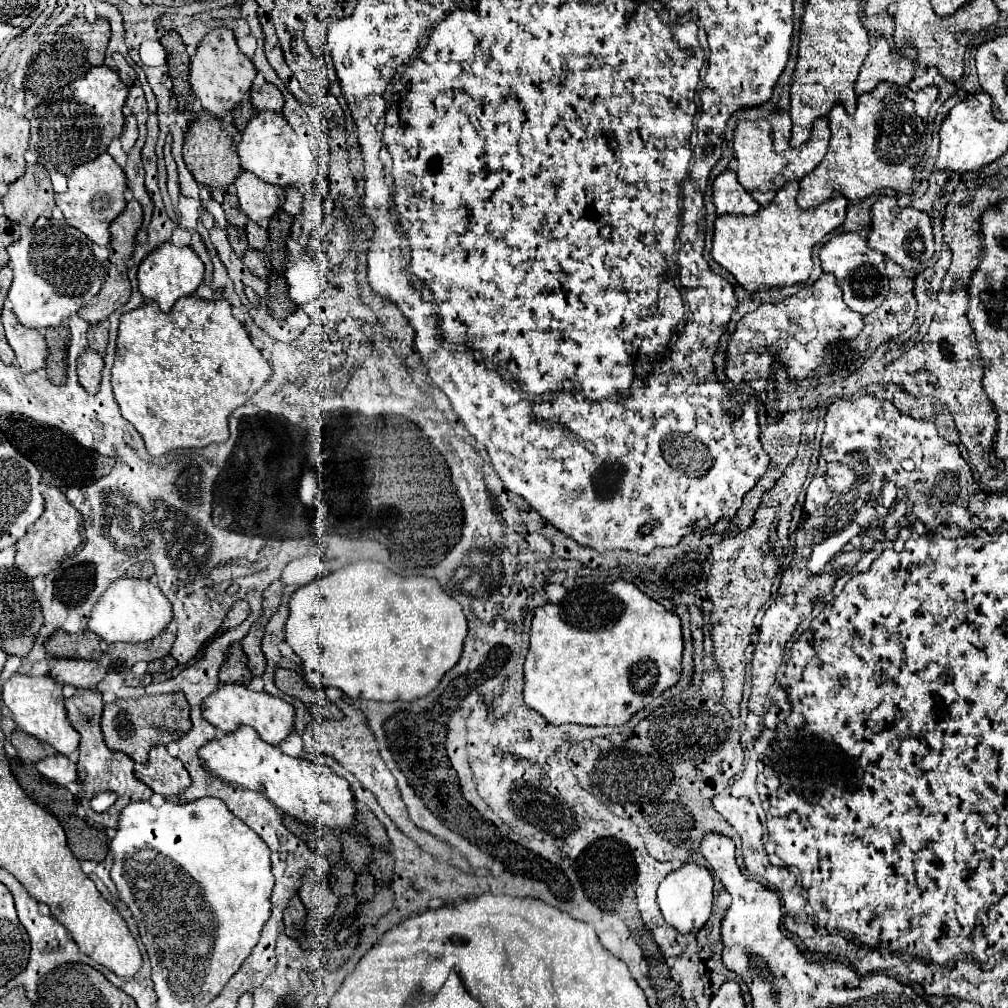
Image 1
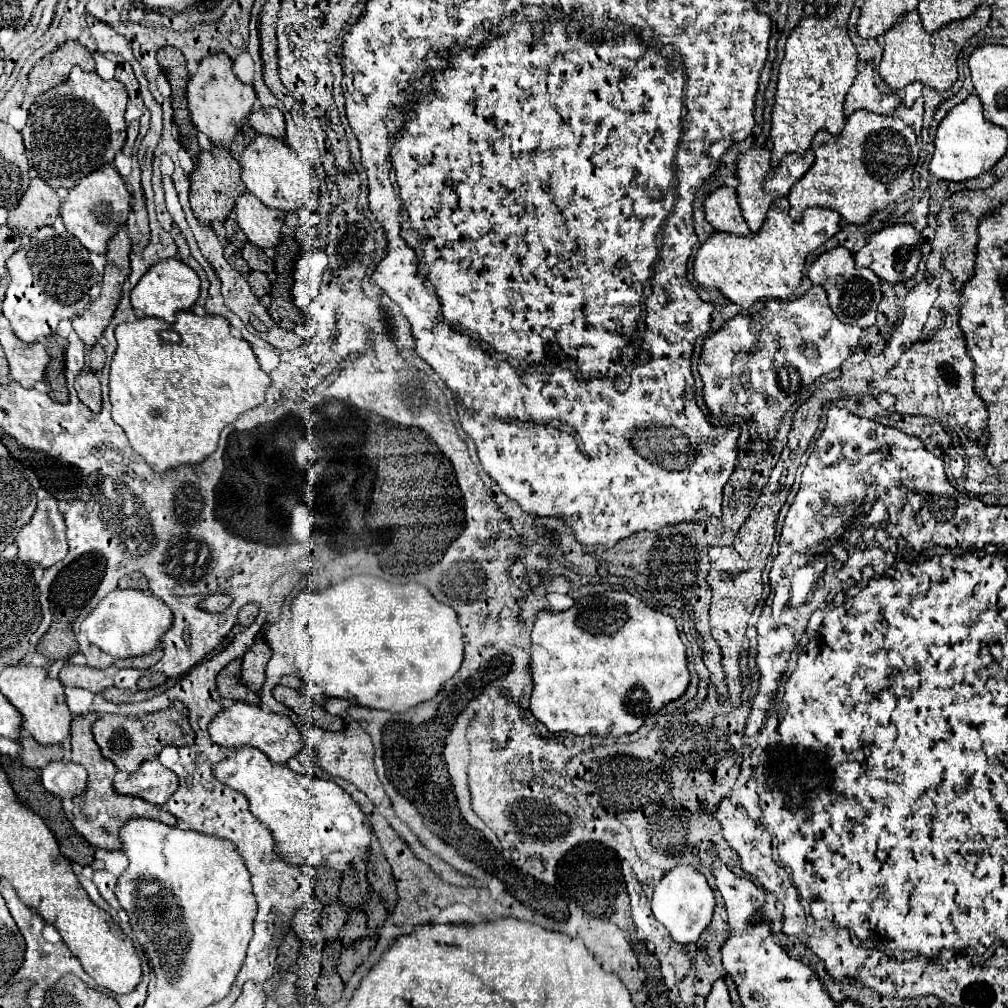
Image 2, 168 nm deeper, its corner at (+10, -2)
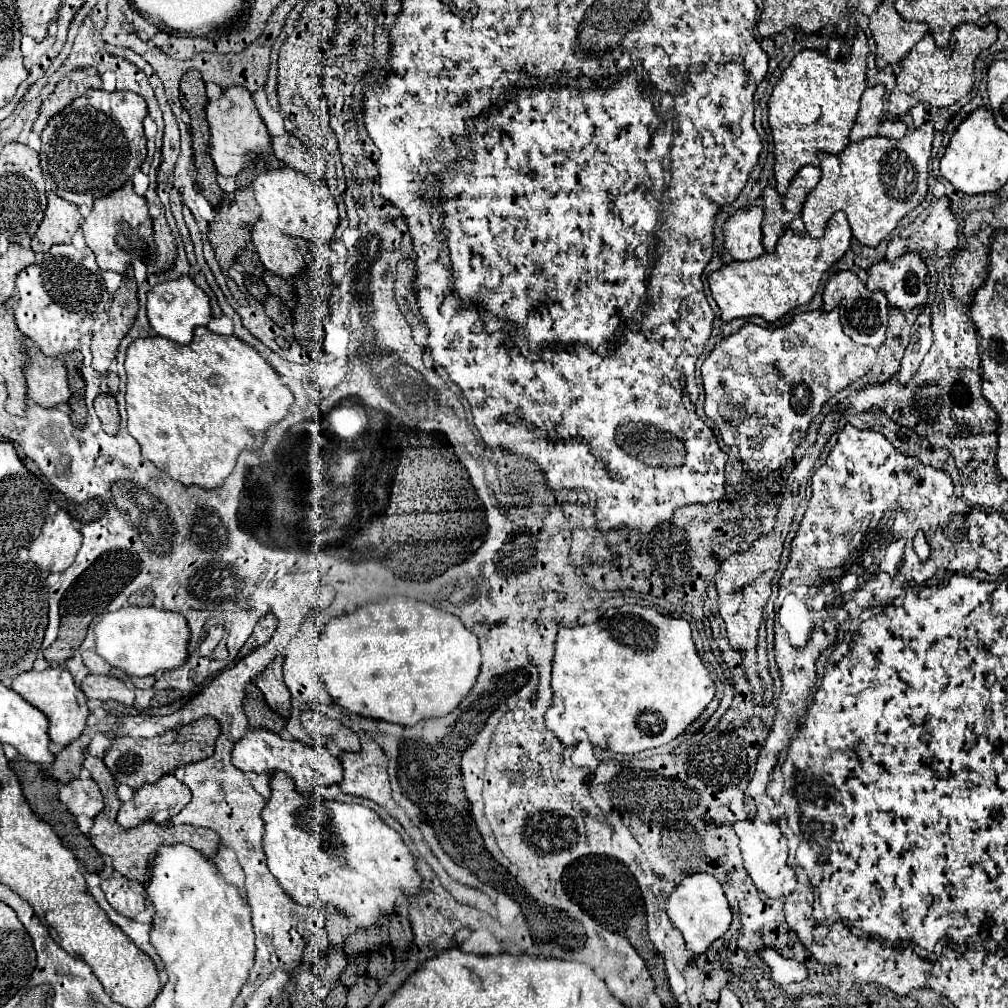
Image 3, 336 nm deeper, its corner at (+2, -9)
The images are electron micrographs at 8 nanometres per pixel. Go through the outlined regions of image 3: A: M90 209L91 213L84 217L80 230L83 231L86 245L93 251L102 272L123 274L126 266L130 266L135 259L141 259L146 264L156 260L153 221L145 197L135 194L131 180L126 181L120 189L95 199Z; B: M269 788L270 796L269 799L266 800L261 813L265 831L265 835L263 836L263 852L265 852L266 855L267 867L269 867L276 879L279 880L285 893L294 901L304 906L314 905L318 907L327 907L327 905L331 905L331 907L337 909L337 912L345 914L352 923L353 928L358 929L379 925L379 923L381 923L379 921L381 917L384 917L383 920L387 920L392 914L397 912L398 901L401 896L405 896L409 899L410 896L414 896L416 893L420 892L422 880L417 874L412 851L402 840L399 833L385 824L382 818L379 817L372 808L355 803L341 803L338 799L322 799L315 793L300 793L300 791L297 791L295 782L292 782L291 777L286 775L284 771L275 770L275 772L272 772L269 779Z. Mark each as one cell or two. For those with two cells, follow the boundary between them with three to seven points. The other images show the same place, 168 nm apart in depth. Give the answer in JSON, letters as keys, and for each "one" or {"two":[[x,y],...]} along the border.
{"A":"one","B":"one"}

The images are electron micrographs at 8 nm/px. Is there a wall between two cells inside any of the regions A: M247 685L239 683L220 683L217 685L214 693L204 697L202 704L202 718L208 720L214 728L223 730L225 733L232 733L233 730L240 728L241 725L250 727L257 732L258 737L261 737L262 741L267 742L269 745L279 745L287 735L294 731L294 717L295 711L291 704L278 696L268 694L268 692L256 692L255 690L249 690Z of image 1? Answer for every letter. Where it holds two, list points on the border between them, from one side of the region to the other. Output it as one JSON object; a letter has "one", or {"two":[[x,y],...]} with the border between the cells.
{"A":"one"}

